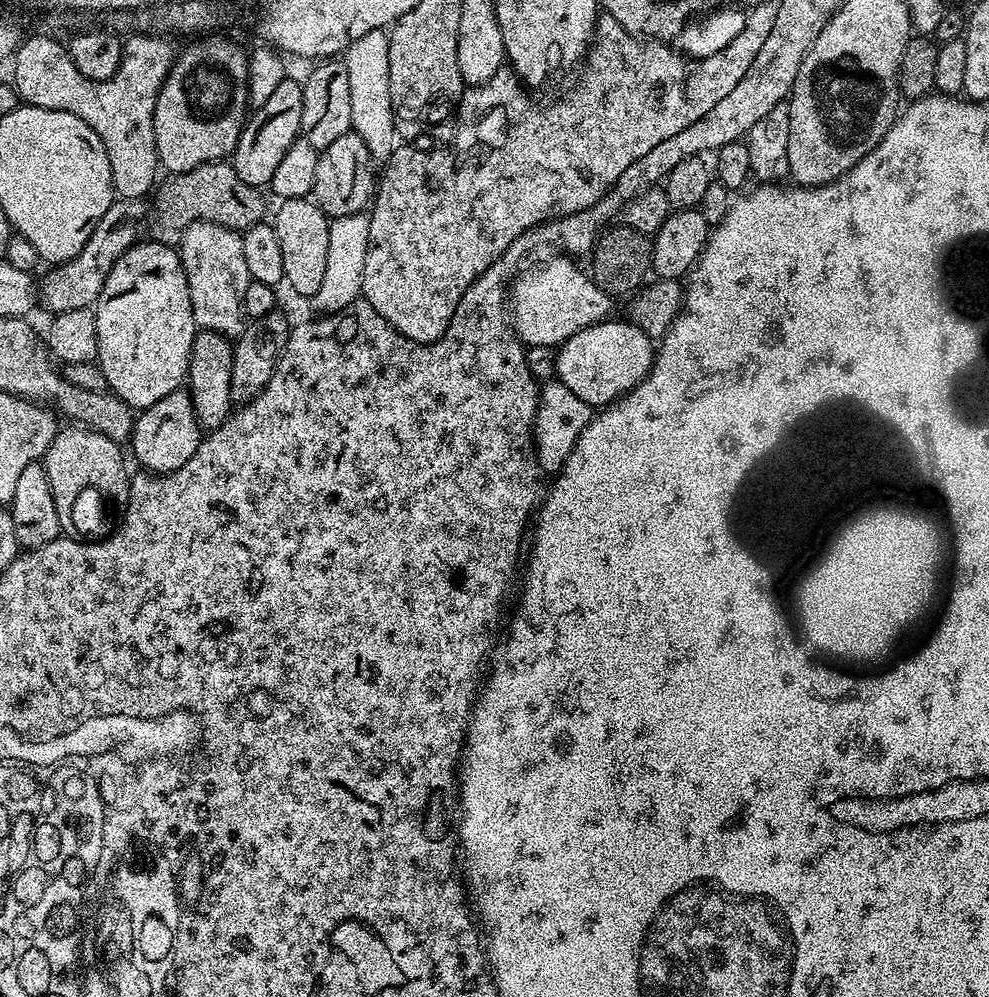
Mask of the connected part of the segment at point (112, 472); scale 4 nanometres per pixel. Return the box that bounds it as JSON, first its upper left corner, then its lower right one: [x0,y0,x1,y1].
[43,426,132,533]

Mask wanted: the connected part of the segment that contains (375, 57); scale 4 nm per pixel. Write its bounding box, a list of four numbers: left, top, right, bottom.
[343,29,398,162]

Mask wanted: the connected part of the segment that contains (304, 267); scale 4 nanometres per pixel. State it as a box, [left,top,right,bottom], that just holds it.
[274,199,330,298]

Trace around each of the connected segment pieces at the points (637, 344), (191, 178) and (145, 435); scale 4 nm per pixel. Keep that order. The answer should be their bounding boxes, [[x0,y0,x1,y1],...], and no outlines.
[[555,318,654,410],[150,160,264,246],[130,390,202,474]]

